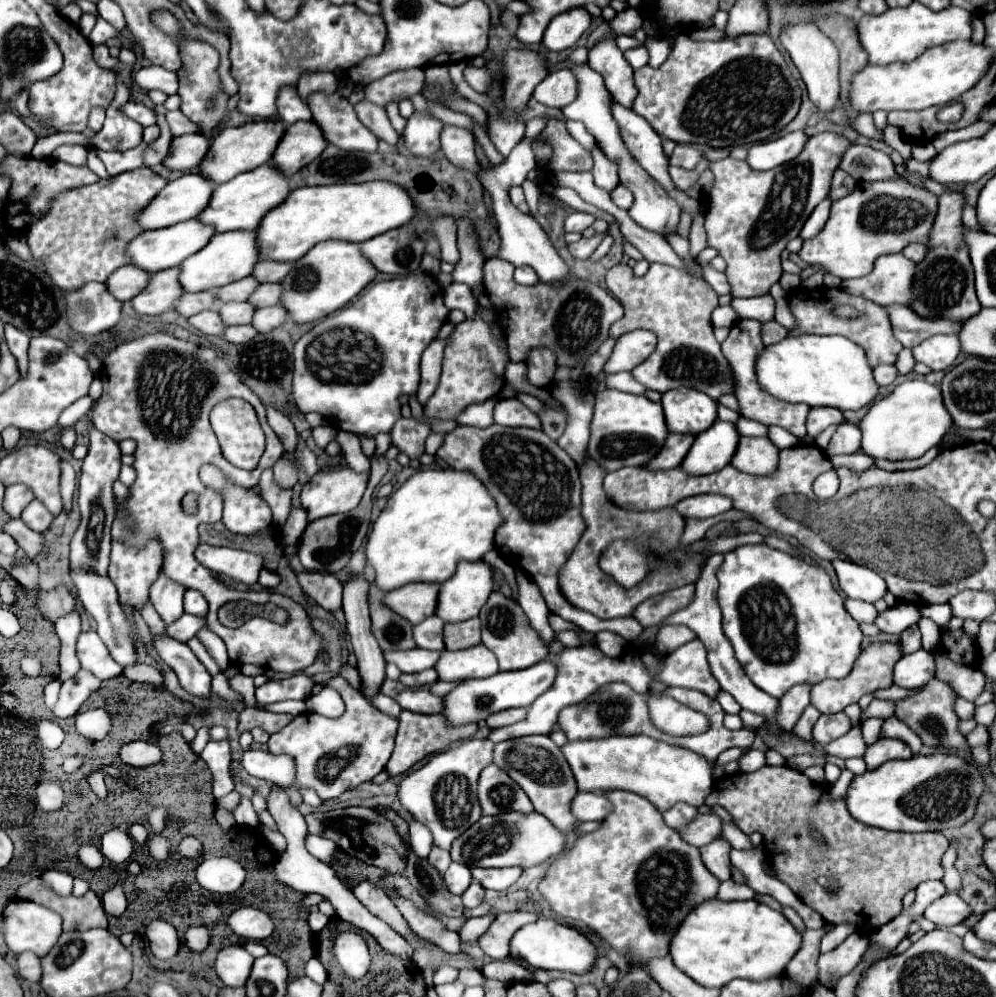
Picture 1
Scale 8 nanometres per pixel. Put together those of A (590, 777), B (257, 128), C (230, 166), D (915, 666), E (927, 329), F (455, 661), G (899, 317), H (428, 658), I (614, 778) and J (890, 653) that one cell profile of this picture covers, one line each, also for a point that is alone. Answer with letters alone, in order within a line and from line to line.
A I
B C
D
E G
F
H
J

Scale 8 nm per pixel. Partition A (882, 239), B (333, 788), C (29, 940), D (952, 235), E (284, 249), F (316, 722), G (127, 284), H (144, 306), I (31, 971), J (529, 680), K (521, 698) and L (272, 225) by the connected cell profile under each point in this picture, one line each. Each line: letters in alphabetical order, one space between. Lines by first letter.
A
B F
C
D
E L
G
H
I
J K

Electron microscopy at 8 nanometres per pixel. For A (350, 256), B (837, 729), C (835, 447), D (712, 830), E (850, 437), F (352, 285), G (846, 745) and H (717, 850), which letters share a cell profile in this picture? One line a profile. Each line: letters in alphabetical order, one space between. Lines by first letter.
A F
B
C E
D
G
H

